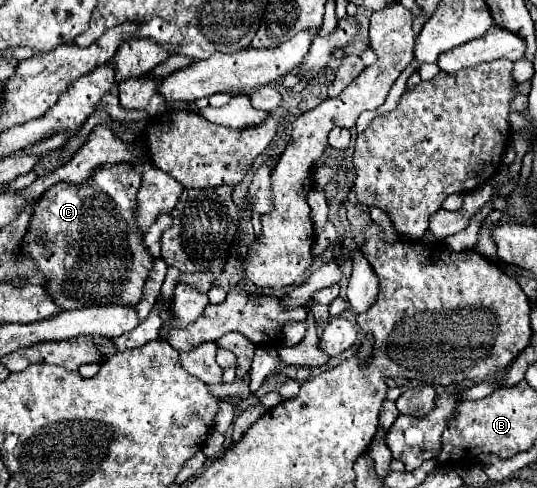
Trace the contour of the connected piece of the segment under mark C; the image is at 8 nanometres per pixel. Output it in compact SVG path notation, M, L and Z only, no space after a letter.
M129 163L107 165L97 169L87 183L57 183L49 187L41 195L39 203L35 203L23 247L27 247L27 253L35 259L37 269L47 277L47 291L55 295L55 301L63 309L83 309L87 305L103 303L139 303L147 273L153 263L153 257L143 247L143 239L135 231L133 223L139 183L141 173L135 171Z

